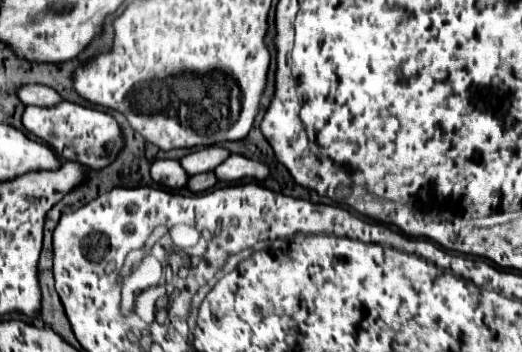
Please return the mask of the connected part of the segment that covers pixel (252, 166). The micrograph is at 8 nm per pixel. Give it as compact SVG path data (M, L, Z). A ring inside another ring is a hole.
M232 153L226 161L222 161L214 169L214 175L218 177L218 181L238 181L238 179L246 179L246 177L264 181L268 177L268 167L264 163L248 159L244 155Z

